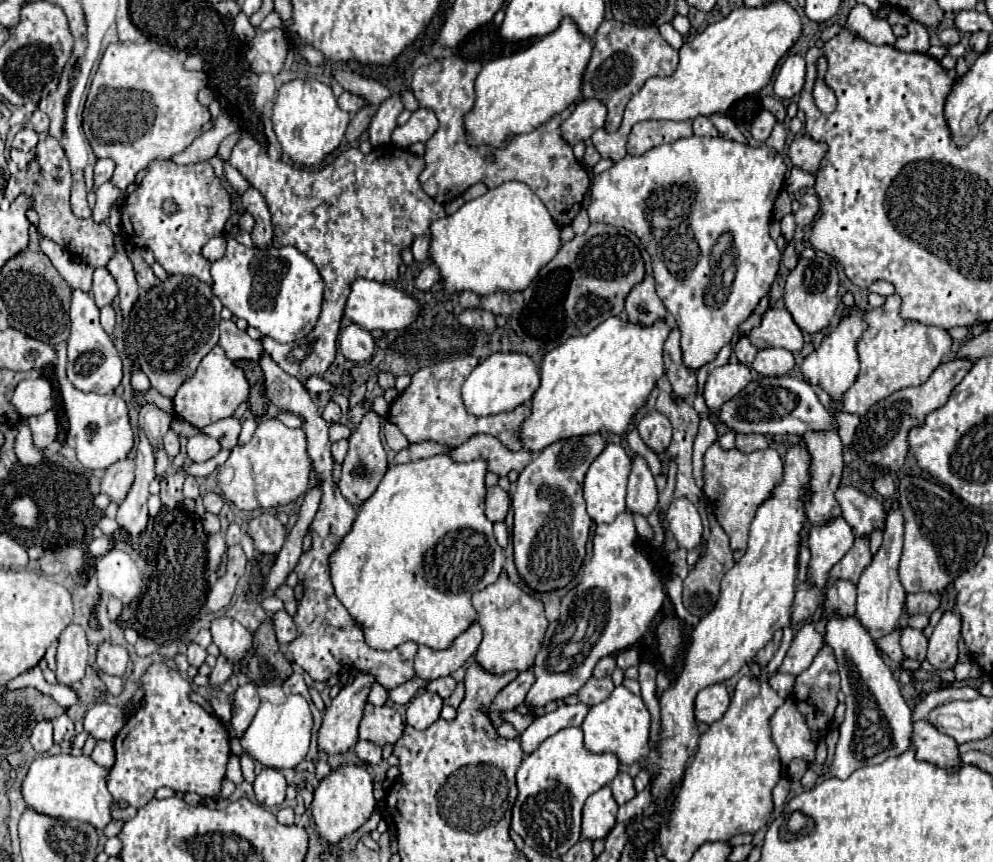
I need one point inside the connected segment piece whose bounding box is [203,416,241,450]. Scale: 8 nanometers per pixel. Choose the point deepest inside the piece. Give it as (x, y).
(227, 430)

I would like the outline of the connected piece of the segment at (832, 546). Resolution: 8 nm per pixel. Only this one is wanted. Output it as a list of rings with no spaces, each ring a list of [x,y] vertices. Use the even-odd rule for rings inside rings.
[[[837,518],[829,524],[813,526],[809,532],[809,550],[811,562],[807,578],[815,586],[825,586],[827,574],[847,554],[853,544],[853,532],[843,518]]]

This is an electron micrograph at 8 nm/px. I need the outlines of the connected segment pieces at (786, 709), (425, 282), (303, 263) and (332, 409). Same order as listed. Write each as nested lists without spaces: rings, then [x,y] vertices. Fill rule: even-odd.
[[[791,698],[777,708],[769,720],[769,726],[783,764],[789,764],[793,758],[803,758],[807,762],[815,760],[817,744],[809,740],[809,728],[805,720],[801,720],[801,714],[797,712],[797,706]]]
[[[427,266],[427,268],[423,268],[421,274],[415,278],[415,288],[417,288],[417,290],[429,290],[437,280],[439,280],[437,268]]]
[[[217,156],[211,157],[208,161],[233,200],[233,214],[229,218],[229,224],[225,226],[227,252],[221,260],[211,264],[213,294],[223,302],[223,306],[227,306],[233,312],[233,316],[243,318],[249,322],[249,326],[257,328],[261,336],[269,336],[277,342],[293,342],[305,338],[315,328],[321,312],[323,284],[317,268],[313,268],[313,262],[301,252],[297,252],[297,248],[269,246],[257,250],[239,244],[235,240],[235,234],[239,230],[237,222],[243,214],[243,206],[239,202],[237,192],[231,188],[226,178],[222,161]]]
[[[329,402],[323,410],[323,420],[327,424],[335,424],[335,422],[339,422],[339,418],[341,418],[341,408],[335,402]]]

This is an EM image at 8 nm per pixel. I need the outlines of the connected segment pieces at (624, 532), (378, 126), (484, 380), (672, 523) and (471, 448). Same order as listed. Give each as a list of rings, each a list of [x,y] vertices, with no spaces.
[[[623,512],[615,518],[611,524],[599,524],[593,538],[593,556],[585,564],[583,580],[581,584],[567,592],[561,602],[561,618],[553,624],[549,624],[545,642],[541,652],[535,658],[533,672],[537,676],[537,682],[531,686],[531,690],[525,696],[525,704],[531,708],[541,708],[553,700],[563,700],[571,694],[577,694],[583,684],[591,678],[591,672],[595,664],[609,654],[615,654],[617,650],[623,650],[631,644],[635,644],[649,628],[655,614],[661,610],[665,600],[665,588],[663,582],[653,572],[651,562],[637,550],[637,532],[633,524],[631,512]]]
[[[395,92],[389,100],[385,100],[385,104],[379,106],[377,114],[371,120],[369,126],[369,142],[373,146],[383,146],[387,142],[391,142],[391,132],[397,126],[397,116],[403,112],[403,104],[399,94]]]
[[[495,352],[483,362],[479,362],[477,368],[469,374],[469,378],[463,384],[461,396],[469,414],[491,416],[491,414],[511,412],[517,406],[525,404],[527,400],[533,398],[537,388],[539,388],[539,370],[527,354]]]
[[[685,498],[673,500],[667,510],[667,522],[677,544],[687,552],[695,550],[701,544],[701,534],[703,534],[701,516],[689,500]]]
[[[489,434],[473,436],[465,444],[457,446],[457,452],[451,452],[449,456],[453,456],[453,460],[461,460],[461,462],[483,458],[483,460],[487,460],[489,470],[495,472],[497,476],[507,476],[509,470],[521,472],[533,460],[531,450],[523,448],[523,450],[511,452],[495,436],[489,436]]]

